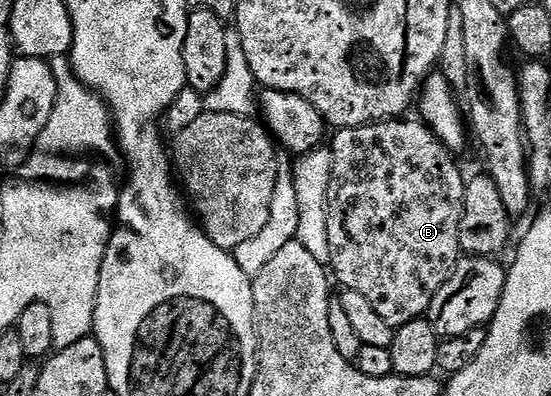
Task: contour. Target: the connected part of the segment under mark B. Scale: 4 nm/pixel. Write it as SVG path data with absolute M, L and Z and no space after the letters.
M396 118L394 120L380 120L377 124L366 124L365 126L357 126L356 128L341 128L334 133L335 141L329 144L331 153L333 154L333 174L329 182L329 254L331 262L329 265L330 271L333 273L334 279L344 285L342 286L348 292L356 292L363 295L364 298L369 298L369 303L377 309L377 314L381 314L381 318L385 318L385 322L389 322L389 326L393 329L405 326L409 322L426 317L429 306L433 302L433 298L437 294L437 290L441 290L441 286L445 286L451 275L455 272L456 266L459 265L461 259L461 249L459 246L459 235L461 234L461 218L463 217L463 203L465 202L465 190L467 189L467 180L463 172L459 169L459 164L456 157L451 153L444 144L439 141L430 128L423 123L422 119L414 118L415 120L407 120L408 118Z

